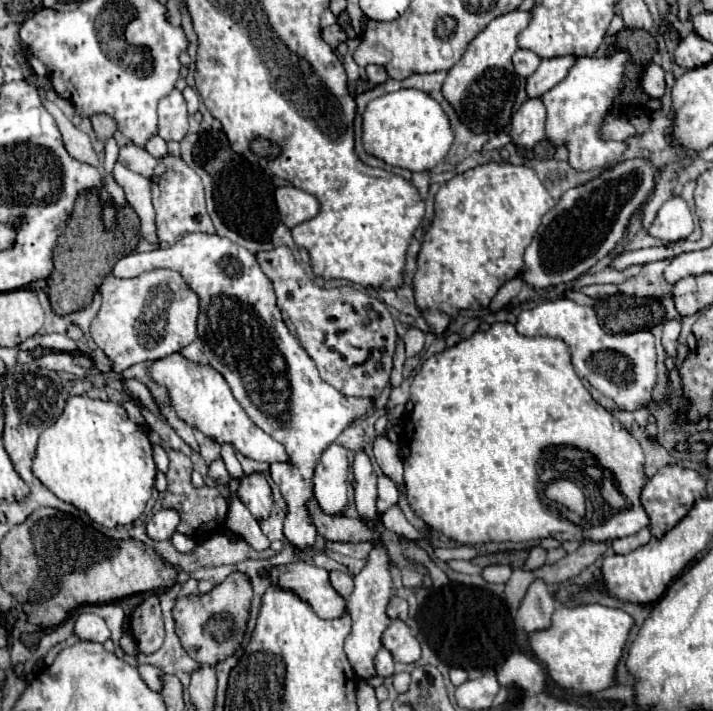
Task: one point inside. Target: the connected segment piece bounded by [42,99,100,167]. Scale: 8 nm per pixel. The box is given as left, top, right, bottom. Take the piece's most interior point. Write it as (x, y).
(78, 144)

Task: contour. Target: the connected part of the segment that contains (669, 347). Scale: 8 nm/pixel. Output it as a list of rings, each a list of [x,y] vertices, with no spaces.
[[[668,319],[662,329],[662,345],[668,355],[676,357],[676,345],[678,345],[678,335],[680,335],[680,321],[678,319]]]

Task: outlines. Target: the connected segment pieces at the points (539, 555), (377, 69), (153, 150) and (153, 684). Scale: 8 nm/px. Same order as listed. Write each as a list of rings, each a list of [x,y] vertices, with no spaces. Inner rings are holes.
[[[532,547],[530,549],[530,557],[528,557],[528,561],[526,561],[526,569],[534,569],[534,567],[540,567],[540,565],[544,565],[546,563],[546,555],[548,555],[548,551],[544,549],[544,547]]]
[[[366,65],[366,75],[368,75],[368,79],[370,79],[372,83],[376,83],[376,85],[380,85],[380,83],[384,83],[384,81],[388,79],[386,69],[380,67],[380,65]]]
[[[154,137],[154,139],[150,139],[150,143],[146,145],[146,151],[152,155],[152,157],[156,157],[156,159],[162,159],[162,157],[166,157],[168,155],[168,149],[166,149],[166,141],[162,139],[162,137]]]
[[[140,665],[138,669],[140,669],[142,679],[146,679],[146,685],[148,685],[152,691],[160,691],[160,689],[162,689],[162,685],[164,685],[164,681],[162,681],[164,671],[160,671],[158,667],[152,667],[152,665]]]

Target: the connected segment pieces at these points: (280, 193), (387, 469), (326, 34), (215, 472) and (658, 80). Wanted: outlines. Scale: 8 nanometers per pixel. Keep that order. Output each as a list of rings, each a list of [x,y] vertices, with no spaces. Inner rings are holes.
[[[280,187],[276,189],[276,203],[286,227],[296,227],[304,221],[314,219],[320,213],[320,203],[314,195],[296,189],[296,187]]]
[[[378,437],[374,443],[374,457],[376,457],[376,463],[380,465],[380,469],[384,471],[384,475],[392,477],[404,493],[404,467],[398,445],[388,441],[386,437]]]
[[[336,23],[336,25],[330,25],[330,27],[326,27],[326,29],[322,29],[322,37],[326,39],[326,43],[328,43],[332,49],[336,49],[340,43],[346,41],[346,33],[340,29],[338,23]]]
[[[214,459],[212,463],[210,463],[210,471],[208,471],[208,475],[218,483],[218,485],[224,485],[224,487],[228,487],[228,481],[230,481],[230,475],[228,475],[228,471],[226,471],[226,465],[224,465],[224,461],[222,459]]]
[[[648,63],[644,73],[642,73],[642,91],[652,97],[652,99],[660,99],[666,91],[666,83],[664,83],[664,71],[662,67],[658,67],[656,63]]]

